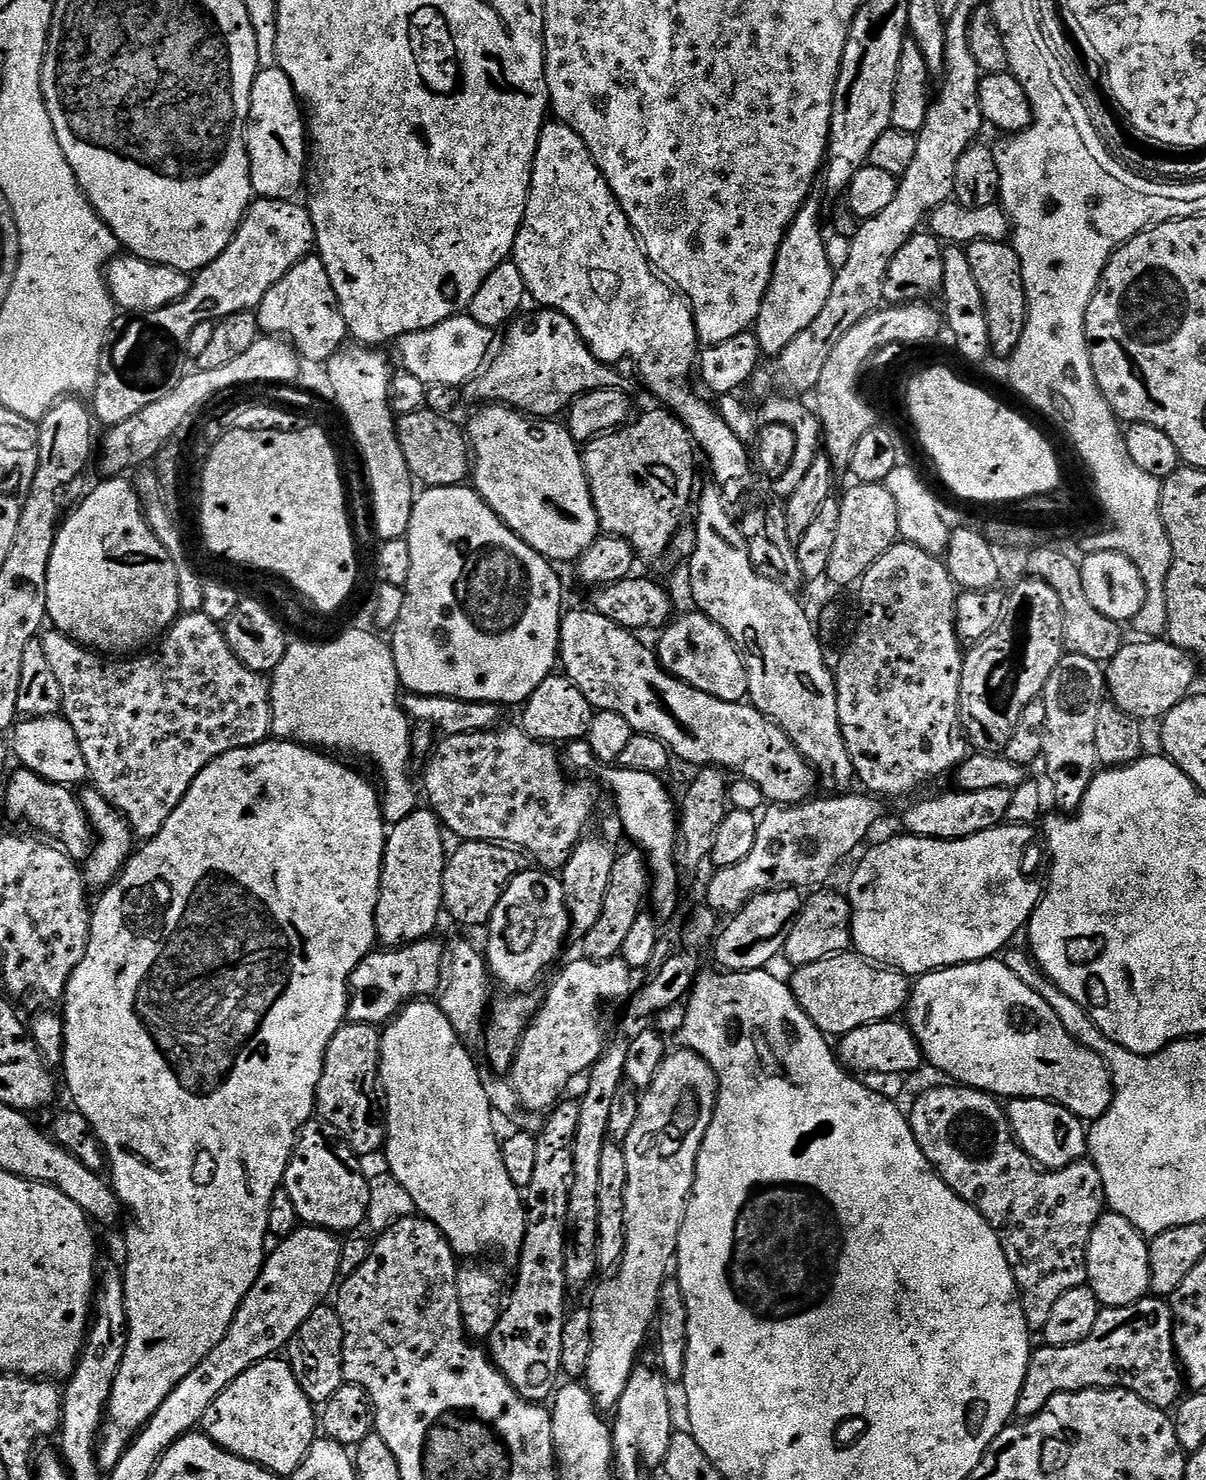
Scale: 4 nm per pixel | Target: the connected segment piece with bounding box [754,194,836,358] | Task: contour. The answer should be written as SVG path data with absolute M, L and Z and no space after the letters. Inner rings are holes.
M813 194L804 201L776 255L770 286L762 298L754 325L756 340L765 357L780 356L782 350L786 350L786 346L790 346L790 342L794 342L794 338L798 338L798 334L822 314L822 306L826 306L834 286L836 270L831 268L827 257L826 232L820 229L818 196Z

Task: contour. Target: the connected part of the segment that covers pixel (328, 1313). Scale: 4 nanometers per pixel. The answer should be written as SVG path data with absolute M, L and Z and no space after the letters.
M321 1306L298 1326L294 1338L286 1349L286 1359L292 1365L298 1386L312 1400L313 1405L322 1406L345 1384L344 1378L344 1331L335 1307Z

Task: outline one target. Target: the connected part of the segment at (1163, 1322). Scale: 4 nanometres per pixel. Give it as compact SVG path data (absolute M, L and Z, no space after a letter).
M1145 1298L1130 1306L1101 1307L1094 1330L1082 1342L1070 1346L1040 1346L1035 1349L1028 1363L1026 1382L1018 1394L1016 1416L1026 1421L1039 1414L1046 1402L1063 1392L1081 1392L1087 1388L1124 1388L1138 1394L1150 1406L1165 1410L1175 1409L1186 1392L1186 1381L1180 1362L1176 1358L1176 1346L1172 1337L1172 1306L1164 1298Z

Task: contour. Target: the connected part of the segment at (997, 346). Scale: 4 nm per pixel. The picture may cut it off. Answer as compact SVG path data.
M979 240L967 245L966 251L970 258L970 270L974 270L978 290L982 290L982 298L986 302L992 356L996 358L998 356L1011 357L1012 351L1022 338L1028 317L1028 299L1022 282L1022 270L1016 249L1008 242Z

